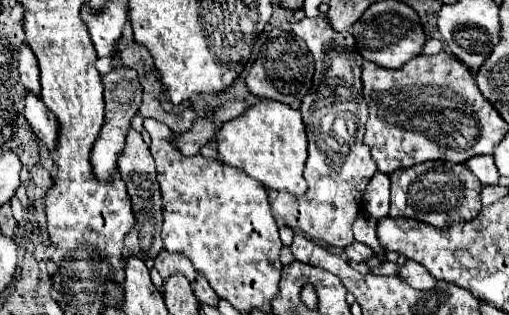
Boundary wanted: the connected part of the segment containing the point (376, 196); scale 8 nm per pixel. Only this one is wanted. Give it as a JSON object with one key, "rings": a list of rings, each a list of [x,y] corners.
{"rings":[[[385,173],[373,175],[373,179],[367,185],[363,203],[371,217],[375,217],[375,219],[387,217],[387,213],[389,213],[389,175],[385,175]]]}

